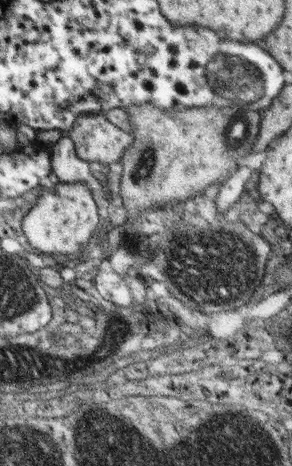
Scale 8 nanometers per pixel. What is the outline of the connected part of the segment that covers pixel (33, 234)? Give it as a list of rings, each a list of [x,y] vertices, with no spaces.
[[[64,182],[46,188],[36,204],[27,207],[21,221],[20,233],[27,237],[28,243],[34,249],[42,251],[43,255],[80,253],[88,245],[94,229],[99,229],[103,225],[89,188],[86,183]]]

